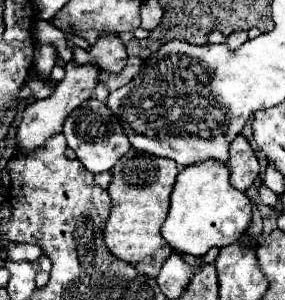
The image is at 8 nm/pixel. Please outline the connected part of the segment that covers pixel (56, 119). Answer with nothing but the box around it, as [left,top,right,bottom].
[16,61,100,151]

